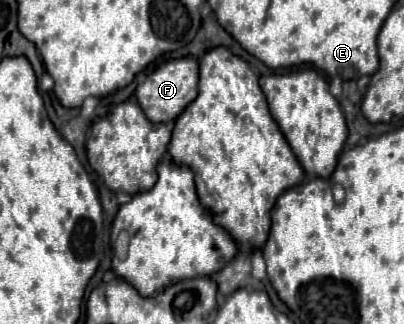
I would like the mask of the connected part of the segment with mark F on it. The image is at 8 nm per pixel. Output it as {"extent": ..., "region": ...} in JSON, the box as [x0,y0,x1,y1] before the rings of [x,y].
{"extent":[137,57,199,123],"region":[[[191,57],[175,59],[169,63],[161,63],[147,79],[137,85],[137,101],[149,121],[153,123],[173,123],[195,99],[197,99],[197,83],[199,83],[199,63]]]}

